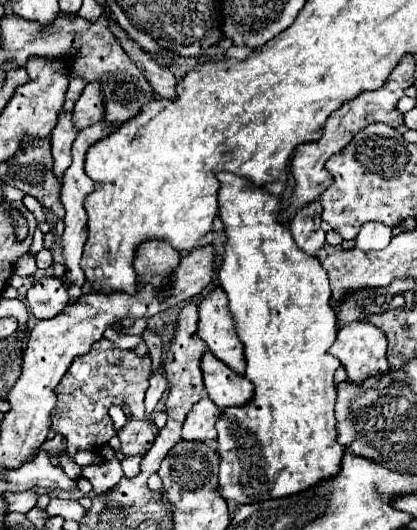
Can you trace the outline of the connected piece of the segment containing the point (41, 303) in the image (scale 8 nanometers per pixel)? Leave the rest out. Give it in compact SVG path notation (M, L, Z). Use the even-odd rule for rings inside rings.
M44 276L30 286L30 290L26 294L26 300L28 300L30 312L38 320L46 320L46 318L52 318L52 316L60 314L66 308L68 292L66 292L60 278Z

